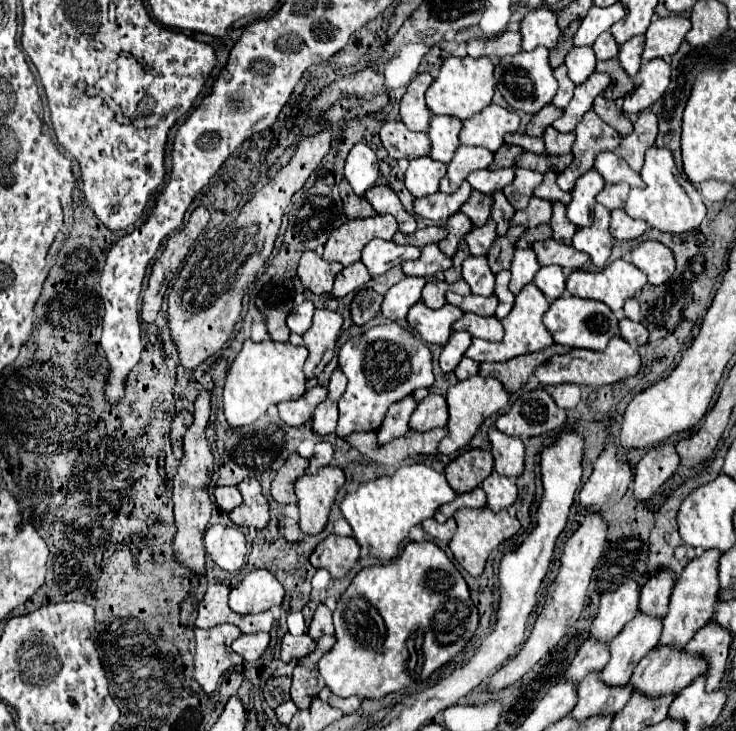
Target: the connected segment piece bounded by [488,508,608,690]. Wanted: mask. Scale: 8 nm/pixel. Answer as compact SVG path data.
M588 508L586 514L582 516L582 522L578 526L578 530L568 538L566 542L566 548L564 548L564 554L562 554L562 566L560 566L560 572L558 572L558 578L556 582L550 586L550 594L546 596L546 602L544 602L544 608L542 612L538 614L536 618L536 624L530 632L530 636L526 638L526 642L522 644L520 652L510 658L504 668L500 668L492 678L490 678L490 684L488 688L490 690L500 690L508 684L514 684L518 682L546 652L550 652L558 640L574 626L574 622L578 620L582 608L584 608L584 598L586 598L586 588L590 584L590 578L592 578L592 572L596 568L596 562L604 550L604 540L606 540L606 530L608 530L608 522L604 520L600 508Z

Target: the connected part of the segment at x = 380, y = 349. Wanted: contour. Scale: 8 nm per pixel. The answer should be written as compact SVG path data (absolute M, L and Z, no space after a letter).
M380 324L366 330L360 336L350 338L340 348L340 370L348 378L346 392L338 400L340 420L336 434L346 438L354 432L378 430L390 404L402 400L418 388L430 388L434 384L432 374L432 354L428 346L412 336L410 330L400 328L400 324Z

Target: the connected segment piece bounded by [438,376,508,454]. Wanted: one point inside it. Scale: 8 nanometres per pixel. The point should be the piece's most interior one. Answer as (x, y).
(470, 402)

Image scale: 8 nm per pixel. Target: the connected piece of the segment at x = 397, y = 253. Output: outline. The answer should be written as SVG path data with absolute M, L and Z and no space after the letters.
M380 238L370 240L362 250L362 262L370 276L380 276L404 260L414 260L420 256L416 246L396 246L394 242L384 242Z

